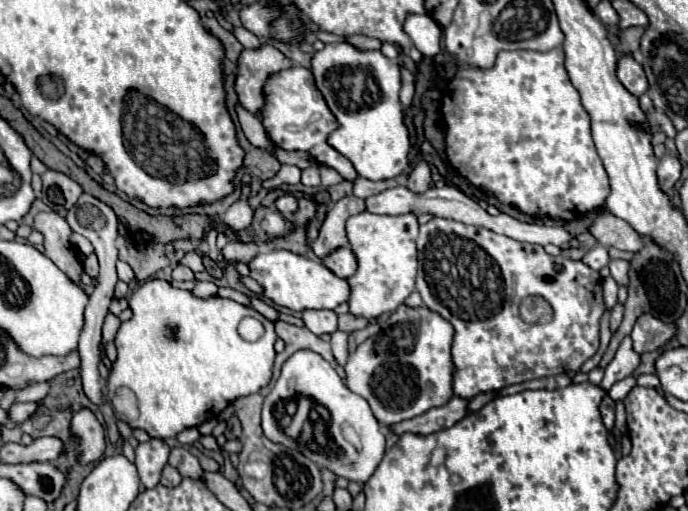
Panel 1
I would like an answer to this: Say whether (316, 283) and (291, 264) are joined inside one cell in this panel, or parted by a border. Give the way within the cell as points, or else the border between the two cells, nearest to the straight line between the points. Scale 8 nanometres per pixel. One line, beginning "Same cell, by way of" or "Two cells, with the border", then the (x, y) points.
Same cell, by way of (302, 278)

